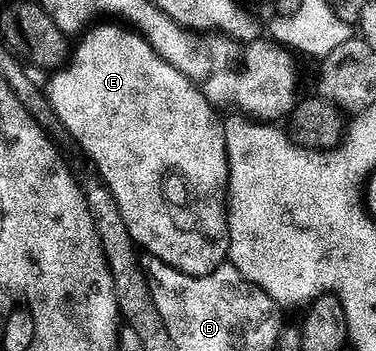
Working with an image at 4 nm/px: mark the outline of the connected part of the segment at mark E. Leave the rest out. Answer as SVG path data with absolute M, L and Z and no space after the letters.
M106 21L103 27L91 26L81 32L80 38L72 47L72 61L64 69L53 72L50 84L45 85L44 94L50 108L57 115L57 122L67 127L78 138L83 149L98 162L100 170L106 174L110 193L118 206L118 215L126 226L126 231L143 247L147 256L164 261L189 275L211 275L216 268L223 266L228 259L226 238L226 185L230 182L230 166L226 160L226 129L223 120L218 120L219 112L214 104L206 100L199 84L193 83L187 75L180 73L153 48L152 44L133 27L118 21Z

